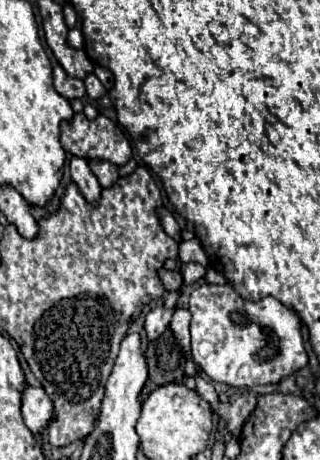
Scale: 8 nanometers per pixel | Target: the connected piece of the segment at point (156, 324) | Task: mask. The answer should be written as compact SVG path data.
M155 306L147 316L145 316L145 332L147 332L147 340L157 340L165 328L169 326L173 316L173 310L167 310L163 306Z

